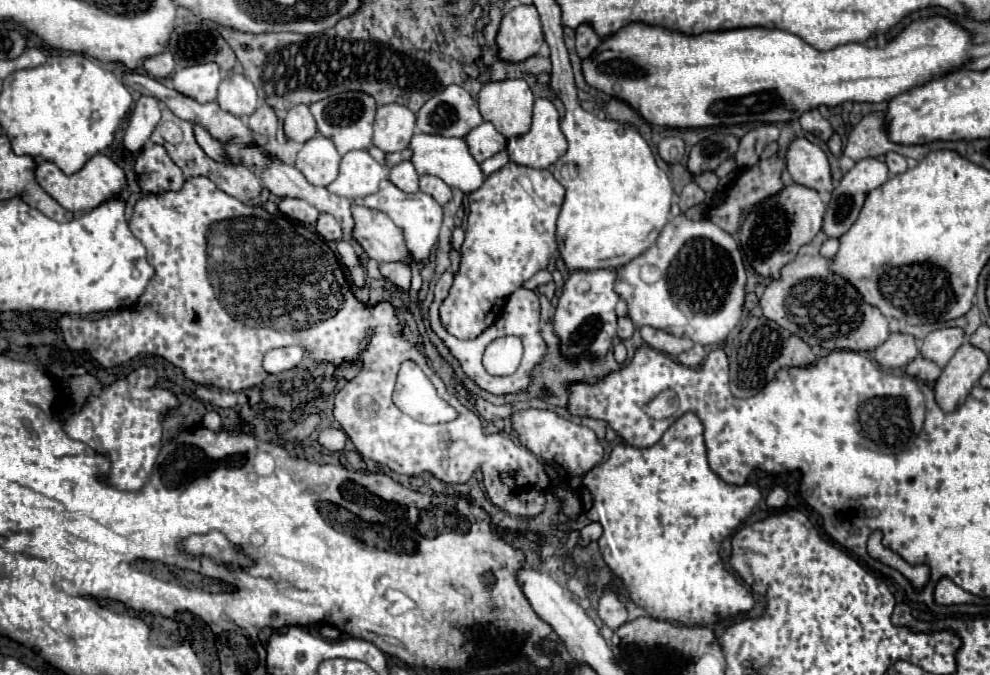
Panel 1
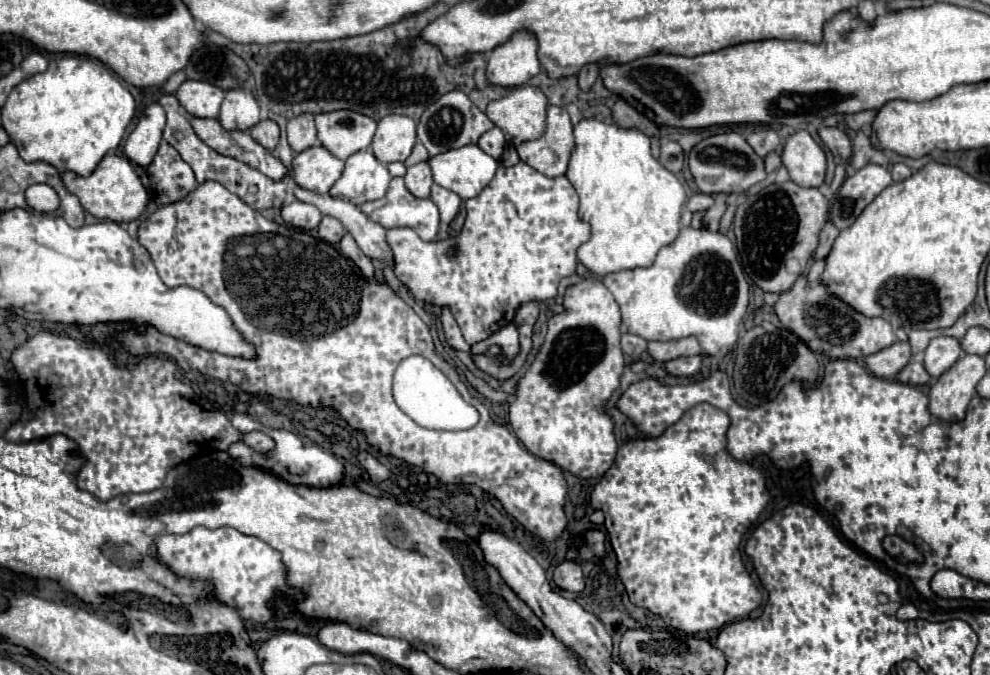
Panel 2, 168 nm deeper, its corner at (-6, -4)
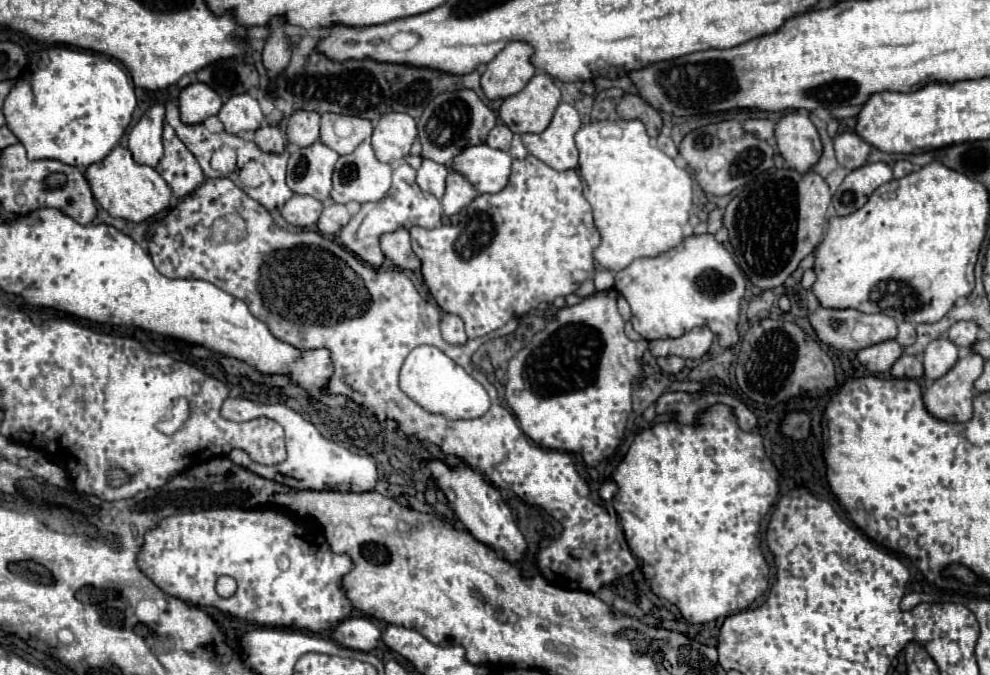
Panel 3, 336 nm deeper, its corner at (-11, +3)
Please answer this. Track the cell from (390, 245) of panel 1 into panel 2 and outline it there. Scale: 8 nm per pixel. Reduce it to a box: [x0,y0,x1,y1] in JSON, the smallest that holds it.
[387,162,591,344]

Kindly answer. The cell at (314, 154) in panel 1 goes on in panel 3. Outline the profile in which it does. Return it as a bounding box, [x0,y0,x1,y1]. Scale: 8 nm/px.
[288,141,340,201]

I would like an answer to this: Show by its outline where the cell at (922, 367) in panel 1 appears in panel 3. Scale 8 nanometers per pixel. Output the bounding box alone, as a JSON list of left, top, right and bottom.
[890,355,924,379]

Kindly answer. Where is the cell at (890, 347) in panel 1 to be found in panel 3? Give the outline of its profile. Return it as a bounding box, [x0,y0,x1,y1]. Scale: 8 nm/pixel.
[858,341,904,373]

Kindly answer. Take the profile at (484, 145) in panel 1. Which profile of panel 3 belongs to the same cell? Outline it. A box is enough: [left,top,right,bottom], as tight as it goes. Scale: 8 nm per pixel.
[486,123,512,151]

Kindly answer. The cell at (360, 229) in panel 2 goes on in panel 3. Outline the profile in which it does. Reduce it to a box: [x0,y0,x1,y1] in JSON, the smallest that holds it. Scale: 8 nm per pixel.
[380,229,420,271]

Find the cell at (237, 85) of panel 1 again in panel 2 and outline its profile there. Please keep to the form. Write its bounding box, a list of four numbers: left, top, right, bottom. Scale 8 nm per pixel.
[219,88,259,130]

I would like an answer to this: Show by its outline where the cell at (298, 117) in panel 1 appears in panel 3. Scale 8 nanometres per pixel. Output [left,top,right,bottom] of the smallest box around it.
[288,111,320,147]

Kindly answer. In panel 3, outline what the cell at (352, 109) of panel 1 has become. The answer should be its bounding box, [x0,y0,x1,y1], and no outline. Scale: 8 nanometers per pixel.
[320,113,372,155]

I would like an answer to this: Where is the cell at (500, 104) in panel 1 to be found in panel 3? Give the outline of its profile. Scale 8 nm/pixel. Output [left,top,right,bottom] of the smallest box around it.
[498,73,560,133]

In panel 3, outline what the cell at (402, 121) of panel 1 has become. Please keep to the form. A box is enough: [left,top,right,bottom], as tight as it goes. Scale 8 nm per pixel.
[372,113,416,163]

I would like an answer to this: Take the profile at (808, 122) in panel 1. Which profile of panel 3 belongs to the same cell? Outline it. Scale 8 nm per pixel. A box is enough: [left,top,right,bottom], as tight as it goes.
[834,131,870,169]

